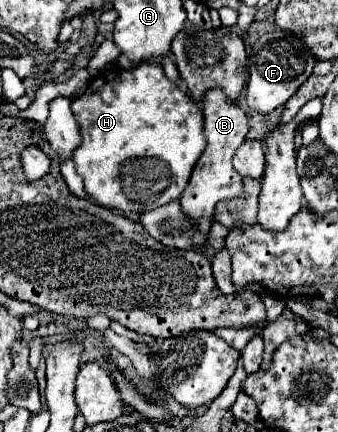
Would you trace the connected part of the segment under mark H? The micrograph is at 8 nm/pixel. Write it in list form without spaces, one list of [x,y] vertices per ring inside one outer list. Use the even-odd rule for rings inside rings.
[[[140,63],[132,69],[102,71],[88,83],[88,89],[72,101],[72,113],[80,125],[82,137],[72,159],[76,173],[84,181],[86,193],[98,205],[122,211],[128,217],[176,201],[188,183],[194,163],[206,147],[202,135],[202,109],[176,83],[166,79],[162,65],[158,63]]]

